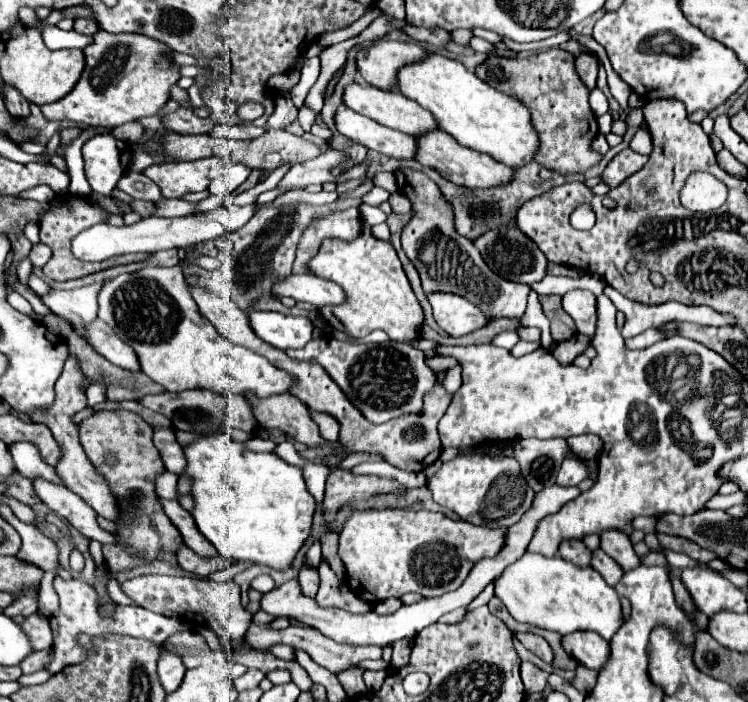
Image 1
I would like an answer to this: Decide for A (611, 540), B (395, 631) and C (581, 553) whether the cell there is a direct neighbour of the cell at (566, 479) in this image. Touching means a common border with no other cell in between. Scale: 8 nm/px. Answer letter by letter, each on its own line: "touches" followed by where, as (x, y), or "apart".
A: apart
B: touches (565, 486)
C: apart

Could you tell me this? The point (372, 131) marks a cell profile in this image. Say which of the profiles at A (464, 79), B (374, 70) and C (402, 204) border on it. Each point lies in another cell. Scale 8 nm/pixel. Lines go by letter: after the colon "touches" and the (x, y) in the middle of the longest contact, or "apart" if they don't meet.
A: apart
B: apart
C: apart

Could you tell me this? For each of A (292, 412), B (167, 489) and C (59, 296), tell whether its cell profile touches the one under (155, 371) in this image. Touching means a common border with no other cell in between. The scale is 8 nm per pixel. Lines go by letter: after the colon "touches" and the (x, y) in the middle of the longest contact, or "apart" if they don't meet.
A: touches (272, 395)
B: apart
C: touches (97, 299)

